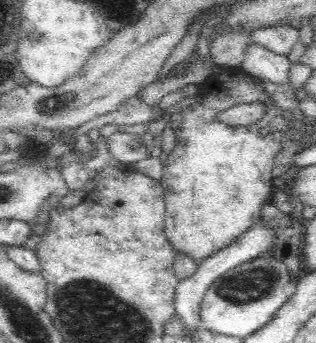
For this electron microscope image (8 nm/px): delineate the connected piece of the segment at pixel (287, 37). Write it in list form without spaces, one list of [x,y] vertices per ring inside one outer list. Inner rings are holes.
[[[290,24],[257,28],[251,32],[249,38],[250,43],[261,44],[277,54],[288,55],[299,39],[299,29]]]

